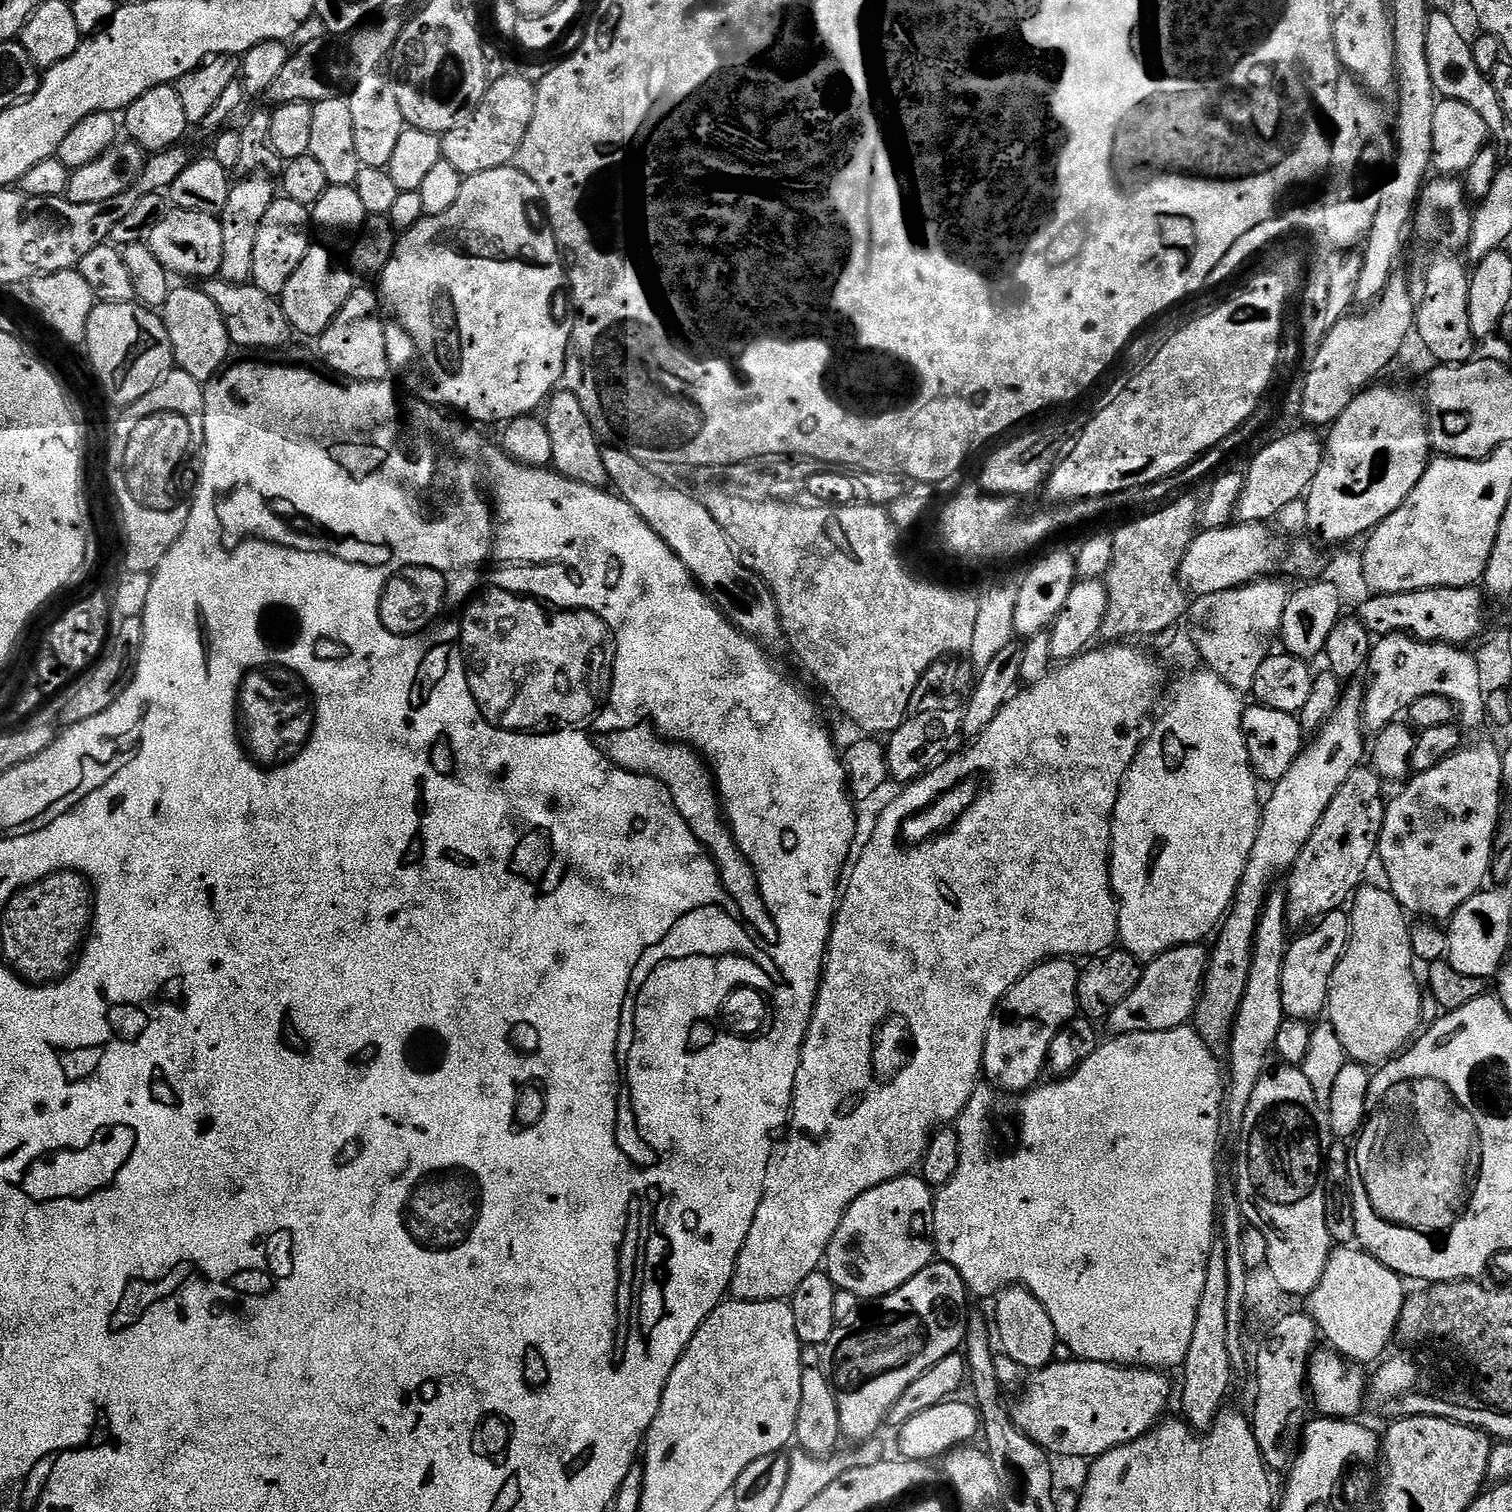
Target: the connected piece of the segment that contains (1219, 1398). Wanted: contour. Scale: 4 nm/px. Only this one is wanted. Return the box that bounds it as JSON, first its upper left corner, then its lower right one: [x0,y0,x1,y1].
[1178,1242,1234,1430]

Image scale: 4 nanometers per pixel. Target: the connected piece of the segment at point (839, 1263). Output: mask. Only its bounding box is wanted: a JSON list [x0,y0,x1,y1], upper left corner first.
[826,1174,934,1302]

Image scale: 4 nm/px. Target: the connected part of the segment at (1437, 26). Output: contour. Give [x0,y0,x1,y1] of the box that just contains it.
[1426,10,1508,139]

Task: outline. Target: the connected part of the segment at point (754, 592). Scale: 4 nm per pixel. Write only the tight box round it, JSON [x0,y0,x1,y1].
[602,447,781,646]

